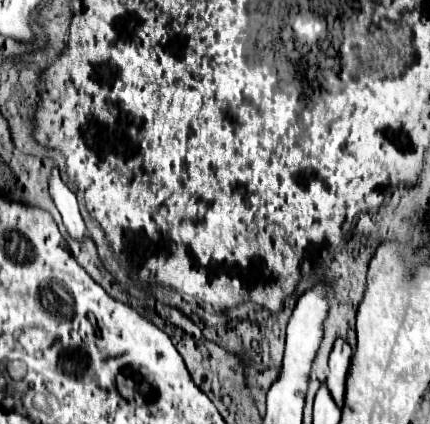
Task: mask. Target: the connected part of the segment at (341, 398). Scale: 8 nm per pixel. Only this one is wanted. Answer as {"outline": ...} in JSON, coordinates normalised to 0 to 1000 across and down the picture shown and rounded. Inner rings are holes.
{"outline":[[[784,802],[765,840],[760,915],[788,962],[798,962],[798,948],[802,948],[802,896],[807,896],[807,877],[816,863],[816,844],[821,844],[816,816],[802,802]]]}

